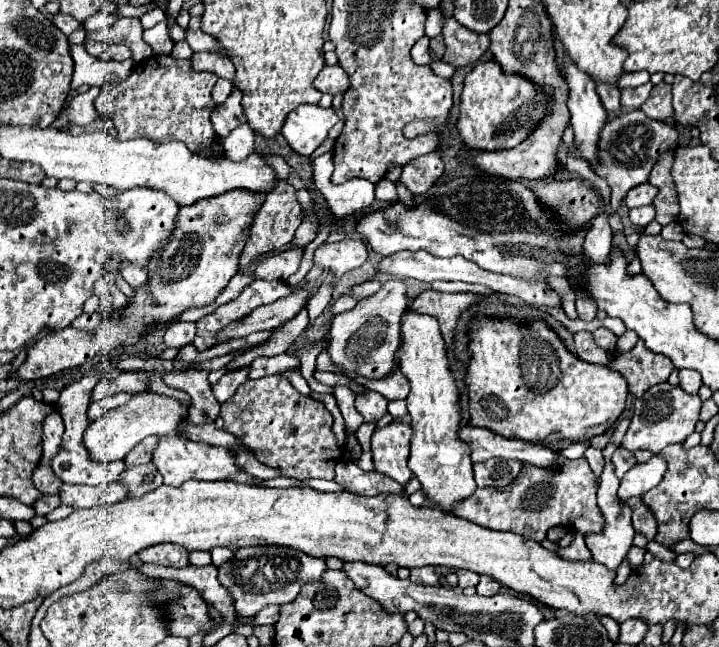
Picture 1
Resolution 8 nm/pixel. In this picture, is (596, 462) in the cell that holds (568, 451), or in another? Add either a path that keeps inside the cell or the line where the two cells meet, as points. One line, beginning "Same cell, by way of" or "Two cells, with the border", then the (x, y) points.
Two cells, with the border (584, 457), (586, 450), (588, 450), (588, 448), (590, 448), (591, 446)

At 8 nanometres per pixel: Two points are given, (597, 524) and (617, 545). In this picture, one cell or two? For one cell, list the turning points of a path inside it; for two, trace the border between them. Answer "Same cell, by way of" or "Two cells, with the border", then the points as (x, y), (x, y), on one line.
Two cells, with the border (585, 535), (601, 532), (605, 526), (605, 518), (597, 501), (598, 478)

